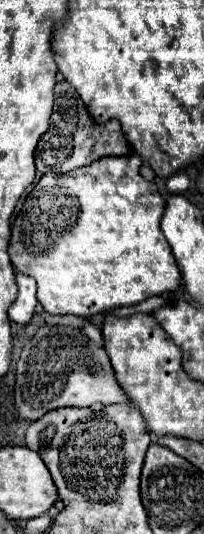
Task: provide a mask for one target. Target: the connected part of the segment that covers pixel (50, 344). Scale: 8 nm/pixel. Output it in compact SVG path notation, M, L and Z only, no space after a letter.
M42 325L24 345L16 371L16 409L28 421L36 421L44 413L60 407L130 403L128 395L124 395L120 383L116 381L106 349L90 341L82 329L70 325Z

